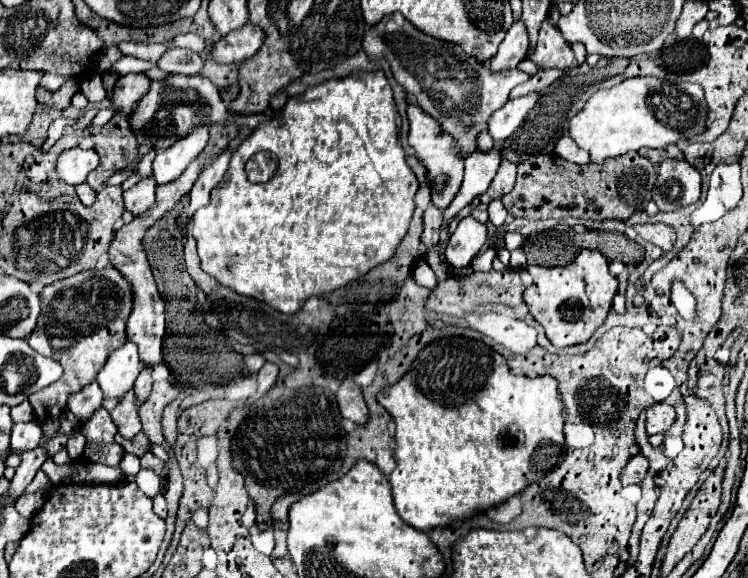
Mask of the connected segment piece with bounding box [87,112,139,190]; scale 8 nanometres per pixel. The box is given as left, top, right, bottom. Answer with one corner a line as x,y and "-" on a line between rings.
115,112
113,118
91,136
91,140
95,152
99,154
99,168
95,170
95,176
87,176
87,184
99,190
111,174
129,168
137,160
139,142
129,124
129,114
119,112

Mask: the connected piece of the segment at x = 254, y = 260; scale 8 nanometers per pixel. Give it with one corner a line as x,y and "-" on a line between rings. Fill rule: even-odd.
357,72
357,74
351,74
343,80
327,80
319,86
305,90
301,96
289,98
279,116
273,116
271,122
259,124
253,130
253,134
247,140
243,140
243,144
233,152
231,162
229,162
229,170
225,172
219,186
211,192
211,204
207,208
199,208
199,212
195,212
191,234
197,240
201,270
207,272
209,276
213,276
221,286
227,286
241,296
249,296
249,298
255,298
255,300
265,302
269,306
275,306
283,314
297,314
303,308
305,300
309,300
311,296
331,294
331,292
343,288
347,282
353,282
359,276
365,276
371,268
391,260
397,254
397,246
401,244
403,236
409,230
413,210
415,210
413,198
415,198
415,192
419,190
419,180
411,172
411,168
407,166
405,152
403,152
399,138
397,138
397,122
395,122
397,116
399,114
397,114
397,108
393,102
393,90
391,90
387,78
383,76
383,72
371,72
371,74
-
259,150
267,150
267,152
273,152
277,156
277,172
265,184
251,184
247,180
243,168
245,168
247,160
251,158
251,154
255,154

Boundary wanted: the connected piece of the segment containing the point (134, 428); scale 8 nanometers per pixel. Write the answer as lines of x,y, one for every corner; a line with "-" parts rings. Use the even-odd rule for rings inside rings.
129,392
119,404
117,408
111,412
111,418
113,422
117,424
119,428
119,434
127,440
133,440
139,432
141,432
141,426
139,426
139,416
137,416
137,404
135,404
135,398
133,398
133,392

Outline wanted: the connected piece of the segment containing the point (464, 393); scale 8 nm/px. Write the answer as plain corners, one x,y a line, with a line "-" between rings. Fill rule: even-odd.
443,338
439,342
429,344
421,352
421,356
415,360
415,364
411,366
411,372
407,372
407,376
403,376
403,380
399,380
399,384
393,384
391,388
385,388
379,394
379,404
393,416
393,420
397,424
397,434
395,434
397,448
393,452
393,456
397,460
397,468
389,476
397,514
403,518
403,522
407,522
409,526
423,530
423,532
429,532
433,528
447,528
457,520
469,520
475,514
483,512
485,508
507,502
511,496
523,492
529,482
537,482
545,474
545,470
551,470
557,464
559,452
555,448
563,446
563,440
565,440
563,438
563,402
561,402
561,396
557,390
557,382
551,376
537,376
537,378
515,376
507,368
507,362
501,354
497,354
483,342
467,340
467,338

